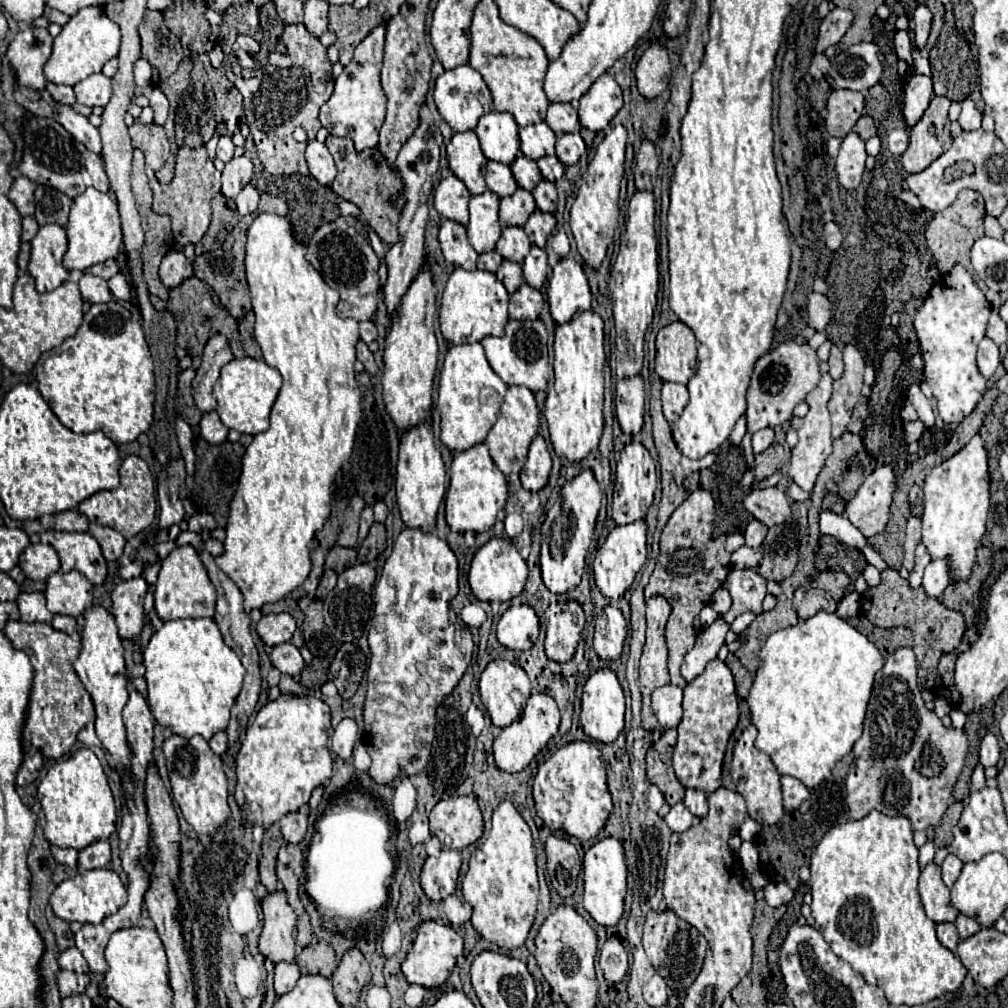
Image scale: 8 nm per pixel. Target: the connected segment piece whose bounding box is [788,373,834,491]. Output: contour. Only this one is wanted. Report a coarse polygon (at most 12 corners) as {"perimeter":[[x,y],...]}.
{"perimeter":[[832,377],[806,395],[788,477],[804,491],[832,453],[828,401]]}

